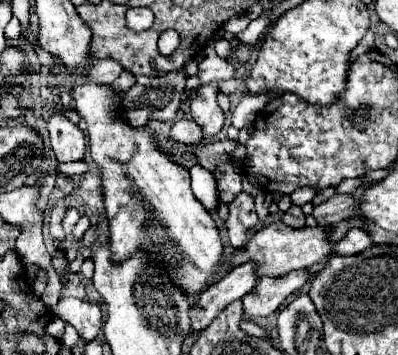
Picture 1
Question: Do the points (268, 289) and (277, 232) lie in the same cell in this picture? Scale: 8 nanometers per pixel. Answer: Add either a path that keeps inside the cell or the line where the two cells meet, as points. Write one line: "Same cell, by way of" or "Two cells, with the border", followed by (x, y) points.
Two cells, with the border (259, 280), (266, 278), (278, 278), (279, 276), (284, 276), (286, 273), (289, 272), (301, 271), (306, 269)

